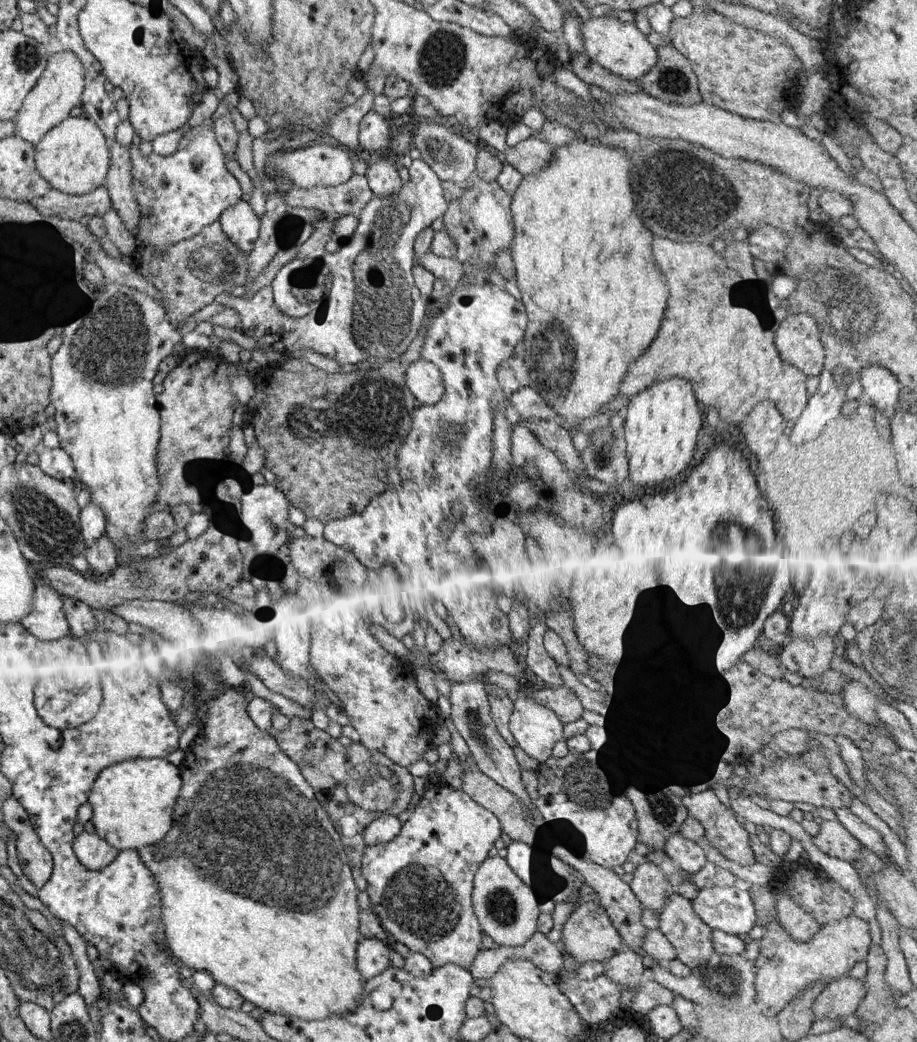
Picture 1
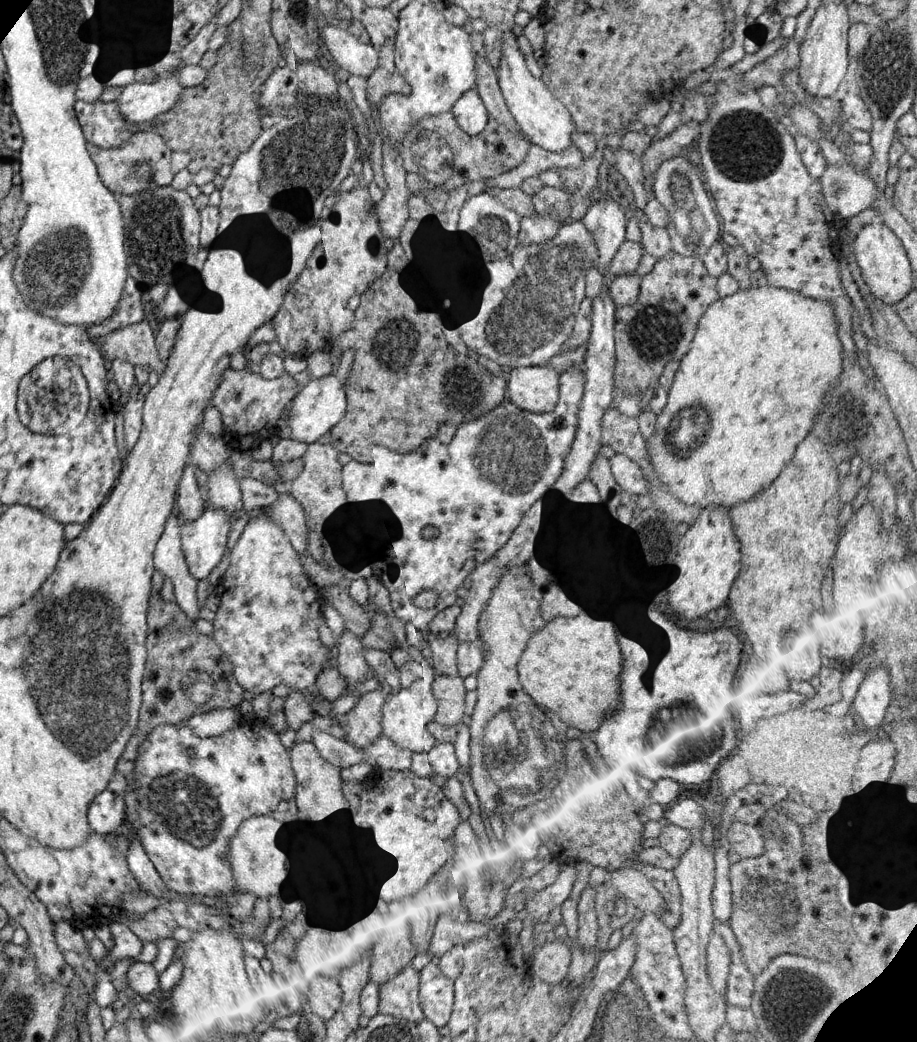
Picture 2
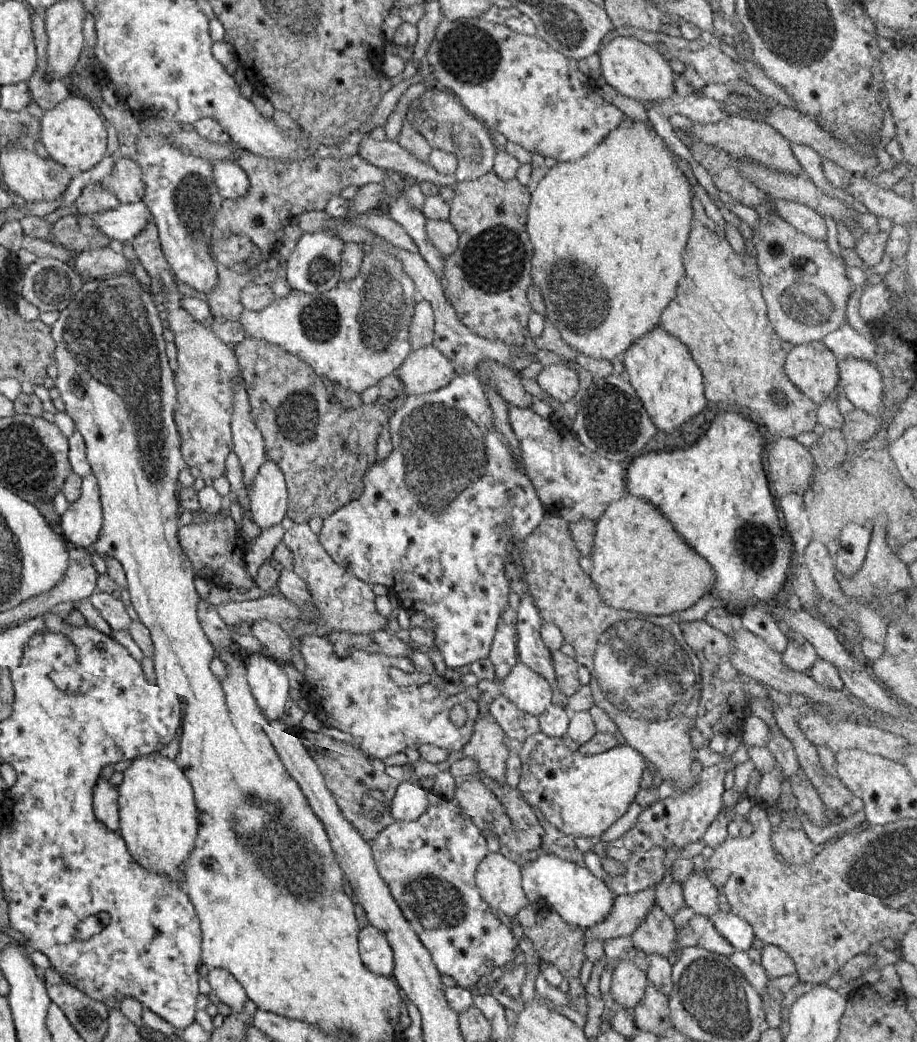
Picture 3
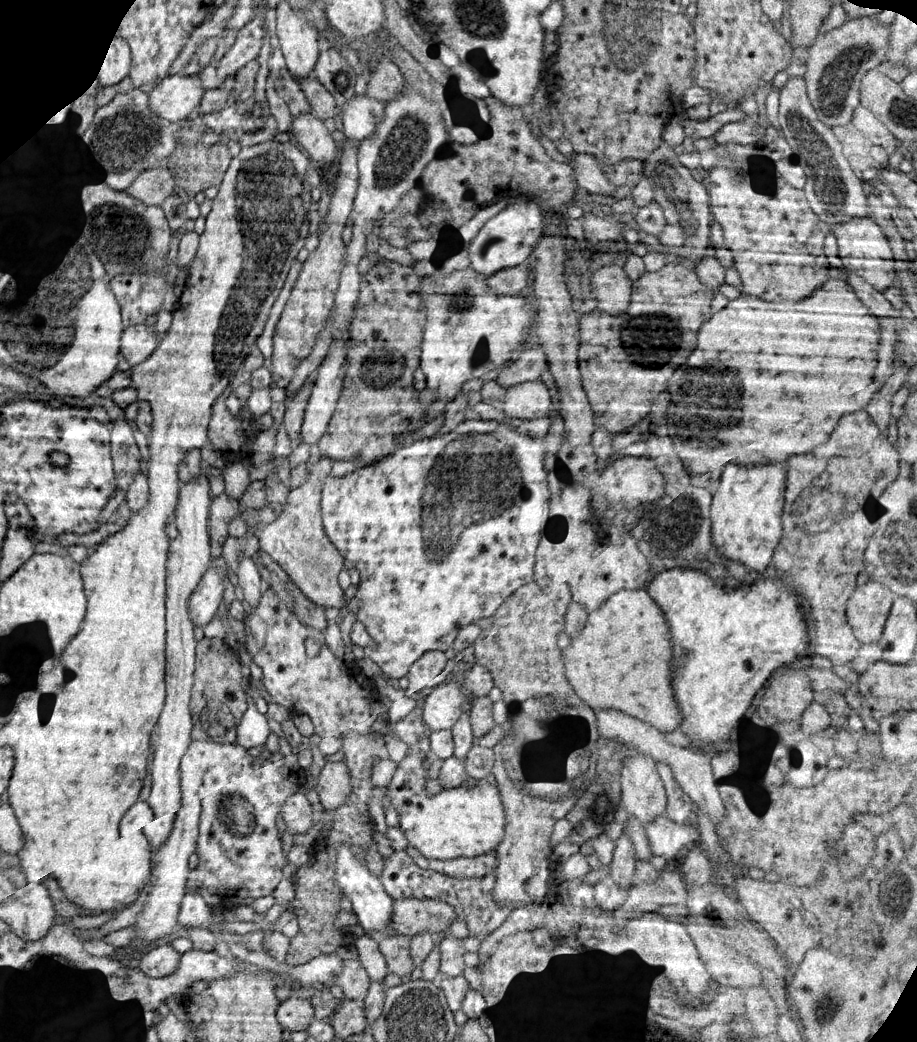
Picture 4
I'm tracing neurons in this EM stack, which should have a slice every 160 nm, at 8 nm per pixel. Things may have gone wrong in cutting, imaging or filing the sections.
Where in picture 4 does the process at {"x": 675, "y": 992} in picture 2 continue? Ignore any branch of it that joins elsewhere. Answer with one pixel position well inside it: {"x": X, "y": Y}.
{"x": 569, "y": 912}

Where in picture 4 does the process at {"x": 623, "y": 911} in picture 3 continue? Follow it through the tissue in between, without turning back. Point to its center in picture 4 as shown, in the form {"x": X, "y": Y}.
{"x": 410, "y": 917}

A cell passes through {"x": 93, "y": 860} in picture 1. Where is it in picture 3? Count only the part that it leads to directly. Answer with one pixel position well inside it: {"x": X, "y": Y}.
{"x": 106, "y": 796}

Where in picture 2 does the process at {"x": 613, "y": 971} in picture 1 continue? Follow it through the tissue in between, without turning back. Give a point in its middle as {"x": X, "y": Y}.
{"x": 326, "y": 997}

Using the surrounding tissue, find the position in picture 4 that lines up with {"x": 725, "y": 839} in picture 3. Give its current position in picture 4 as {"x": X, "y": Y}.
{"x": 522, "y": 929}

